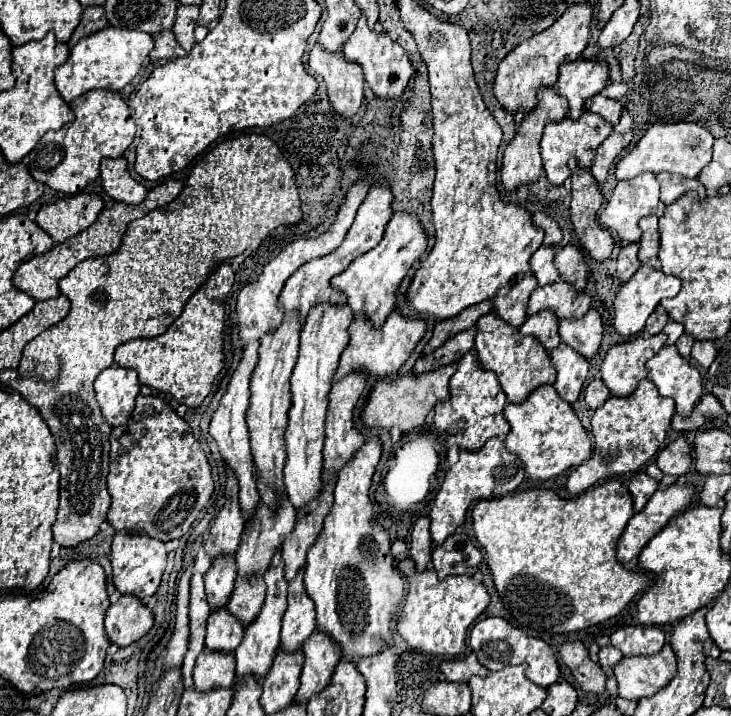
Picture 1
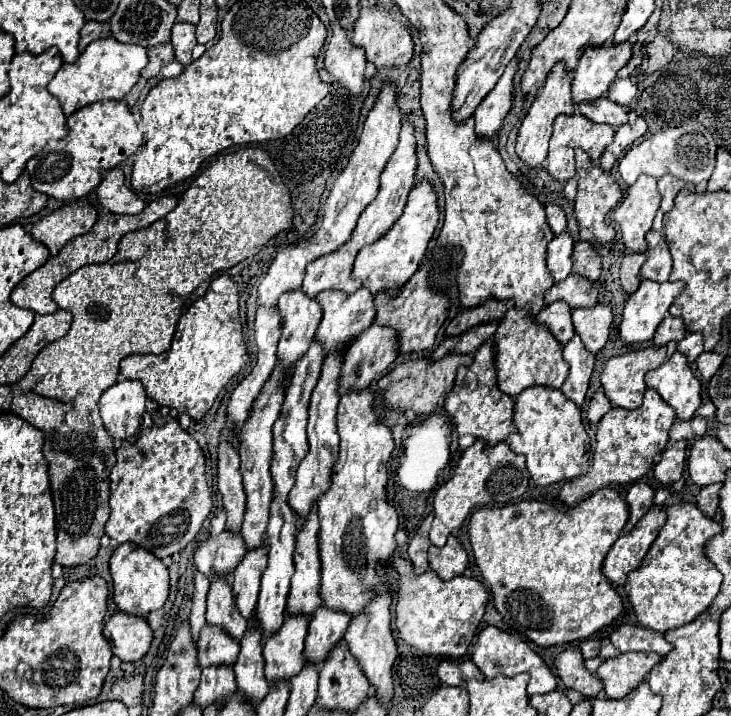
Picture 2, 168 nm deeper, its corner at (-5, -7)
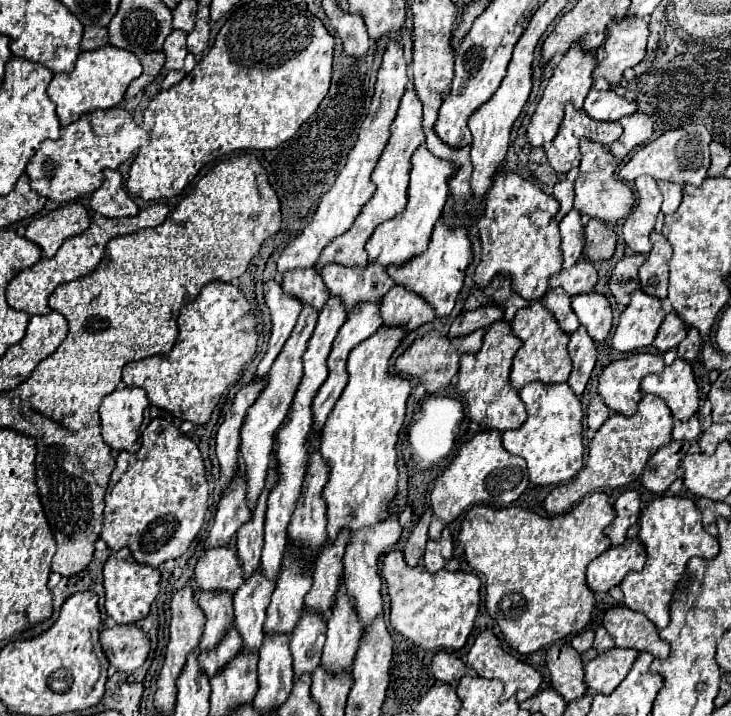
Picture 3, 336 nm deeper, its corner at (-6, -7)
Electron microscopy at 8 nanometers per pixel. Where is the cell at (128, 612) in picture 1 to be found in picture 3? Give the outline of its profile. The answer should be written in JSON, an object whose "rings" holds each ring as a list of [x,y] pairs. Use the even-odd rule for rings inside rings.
{"rings":[[[135,624],[113,626],[101,632],[101,648],[111,666],[131,672],[147,660],[149,638]]]}

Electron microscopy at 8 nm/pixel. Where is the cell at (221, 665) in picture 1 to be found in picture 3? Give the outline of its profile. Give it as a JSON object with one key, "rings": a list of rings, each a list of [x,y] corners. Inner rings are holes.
{"rings":[[[201,592],[199,596],[199,606],[205,612],[205,628],[203,628],[203,636],[199,642],[199,648],[211,648],[215,646],[225,632],[229,630],[229,626],[233,624],[233,596],[229,596],[229,592],[213,592],[213,596],[209,596],[209,592]]]}

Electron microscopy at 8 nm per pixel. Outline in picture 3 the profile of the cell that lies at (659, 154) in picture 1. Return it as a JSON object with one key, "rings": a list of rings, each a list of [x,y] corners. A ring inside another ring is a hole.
{"rings":[[[689,124],[689,126],[681,126],[677,130],[669,130],[669,132],[661,134],[657,140],[639,148],[631,156],[631,160],[627,164],[623,164],[623,168],[619,170],[619,178],[625,182],[635,182],[639,176],[647,174],[655,180],[669,180],[669,182],[677,182],[677,184],[699,186],[707,178],[707,170],[711,164],[709,142],[711,142],[711,134],[701,124]]]}

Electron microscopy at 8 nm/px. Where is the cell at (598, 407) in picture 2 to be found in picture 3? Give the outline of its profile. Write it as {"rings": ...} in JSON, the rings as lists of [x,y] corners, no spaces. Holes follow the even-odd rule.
{"rings":[[[595,396],[591,400],[591,404],[587,406],[587,428],[599,430],[607,418],[609,418],[609,408],[603,404],[603,400],[599,396]]]}

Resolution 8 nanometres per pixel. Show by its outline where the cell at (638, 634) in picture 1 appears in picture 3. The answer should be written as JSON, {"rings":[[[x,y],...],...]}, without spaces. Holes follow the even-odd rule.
{"rings":[[[625,606],[609,608],[603,614],[603,626],[615,638],[617,648],[647,650],[655,658],[669,656],[669,644],[659,638],[657,626],[641,612],[633,612]]]}

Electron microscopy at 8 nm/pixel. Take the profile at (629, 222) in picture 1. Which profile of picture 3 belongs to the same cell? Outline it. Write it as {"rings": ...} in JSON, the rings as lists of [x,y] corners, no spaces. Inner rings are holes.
{"rings":[[[641,176],[635,180],[637,202],[621,226],[623,240],[629,250],[637,254],[649,254],[651,240],[649,234],[655,228],[655,218],[661,208],[661,192],[657,182],[649,176]]]}

